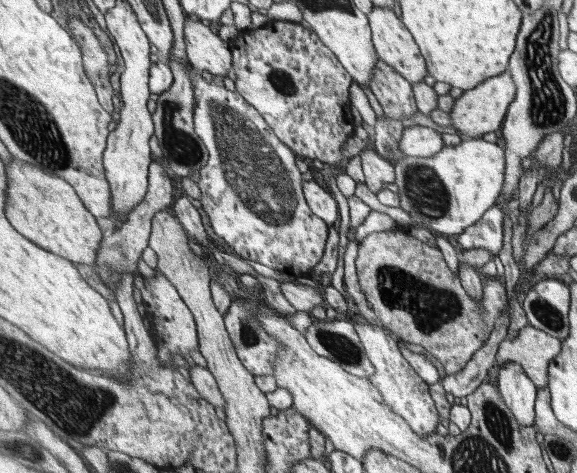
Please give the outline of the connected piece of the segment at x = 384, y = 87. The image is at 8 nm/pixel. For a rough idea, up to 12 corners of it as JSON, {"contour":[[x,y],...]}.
{"contour":[[381,59],[370,87],[387,116],[419,113],[411,82]]}

